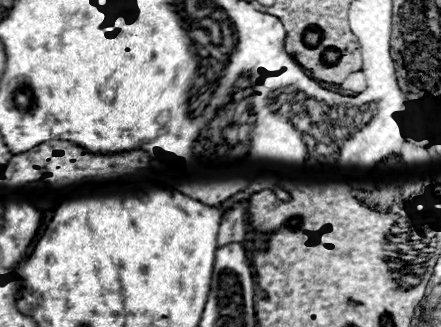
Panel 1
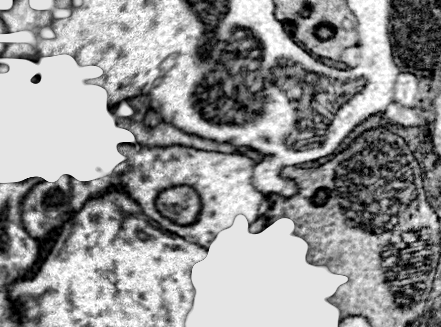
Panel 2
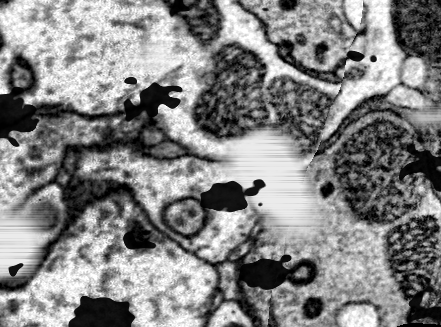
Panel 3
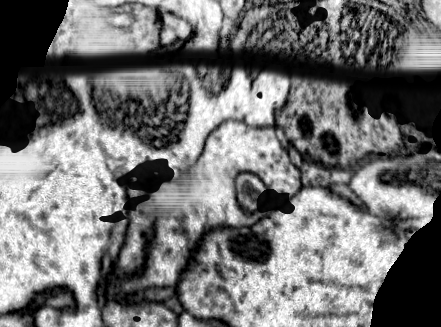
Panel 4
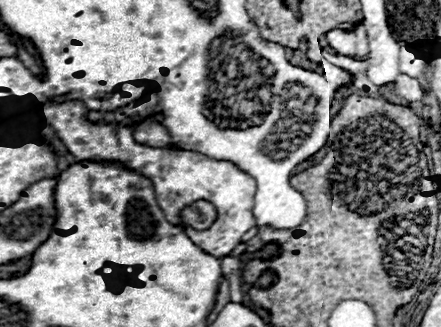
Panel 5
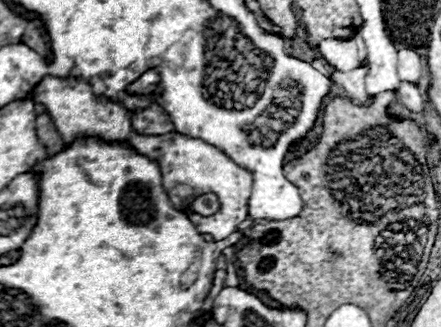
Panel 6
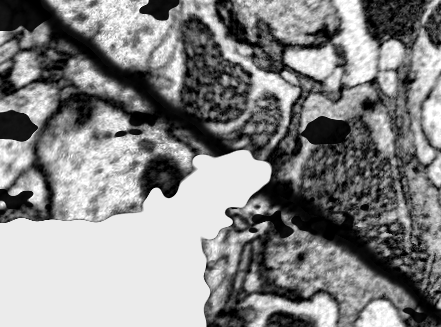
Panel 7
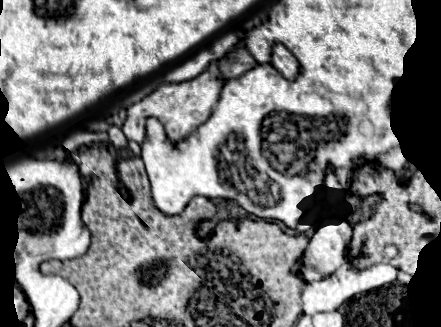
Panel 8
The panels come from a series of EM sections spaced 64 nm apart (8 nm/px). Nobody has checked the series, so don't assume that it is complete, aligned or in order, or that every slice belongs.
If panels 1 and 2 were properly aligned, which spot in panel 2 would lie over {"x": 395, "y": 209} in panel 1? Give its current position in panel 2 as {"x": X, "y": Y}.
{"x": 388, "y": 229}

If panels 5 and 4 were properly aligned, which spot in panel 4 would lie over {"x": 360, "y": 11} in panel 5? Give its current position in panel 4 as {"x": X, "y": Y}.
{"x": 142, "y": 5}

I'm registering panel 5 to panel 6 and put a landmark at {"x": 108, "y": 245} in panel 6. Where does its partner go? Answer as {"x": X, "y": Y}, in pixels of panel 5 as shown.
{"x": 110, "y": 255}

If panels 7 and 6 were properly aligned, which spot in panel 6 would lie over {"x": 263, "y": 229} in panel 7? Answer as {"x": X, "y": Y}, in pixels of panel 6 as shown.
{"x": 231, "y": 239}

